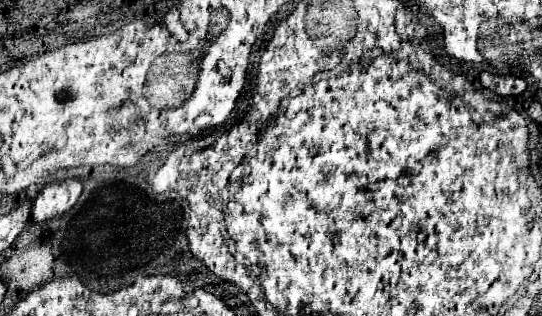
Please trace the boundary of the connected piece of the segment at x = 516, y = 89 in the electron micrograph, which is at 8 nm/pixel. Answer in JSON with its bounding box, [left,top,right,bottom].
[480,73,526,97]

